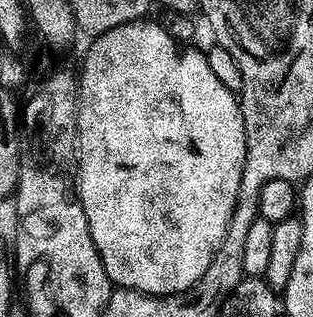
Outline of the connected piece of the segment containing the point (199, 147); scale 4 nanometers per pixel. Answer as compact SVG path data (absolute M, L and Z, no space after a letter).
M142 20L139 22L128 22L119 28L111 28L111 32L103 32L97 38L92 39L88 44L89 51L85 54L85 63L79 69L79 93L77 95L77 145L75 147L75 189L77 196L81 200L81 207L87 216L87 224L91 228L91 240L95 240L95 248L99 252L99 256L103 260L103 268L107 272L109 279L113 281L114 287L124 288L127 290L138 290L140 294L146 296L160 296L163 294L181 294L184 290L190 290L199 280L199 276L203 276L203 272L207 272L207 264L211 264L213 253L217 250L218 244L223 240L223 236L227 232L227 224L231 220L231 212L235 208L235 200L239 192L239 180L243 176L243 164L245 163L245 125L243 124L243 116L241 115L241 103L238 95L227 89L223 83L215 76L215 72L211 72L211 64L209 63L209 55L204 49L189 50L193 48L182 48L175 39L167 36L167 32L163 32L163 28L156 21Z

